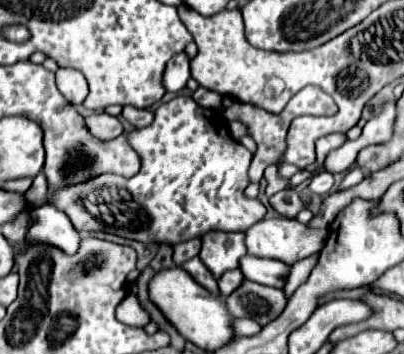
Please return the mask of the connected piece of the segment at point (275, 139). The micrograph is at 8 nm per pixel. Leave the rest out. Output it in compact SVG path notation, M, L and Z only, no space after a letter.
M291 100L283 112L279 114L269 114L267 110L261 110L253 104L245 104L245 102L235 102L233 106L229 106L223 114L227 120L239 120L245 128L247 128L247 136L251 136L257 144L257 150L253 154L253 160L251 160L251 168L249 168L249 178L251 182L259 182L263 178L263 172L269 164L281 164L281 158L283 158L283 152L287 150L287 130L289 130L289 124L291 120L297 116L297 100Z

